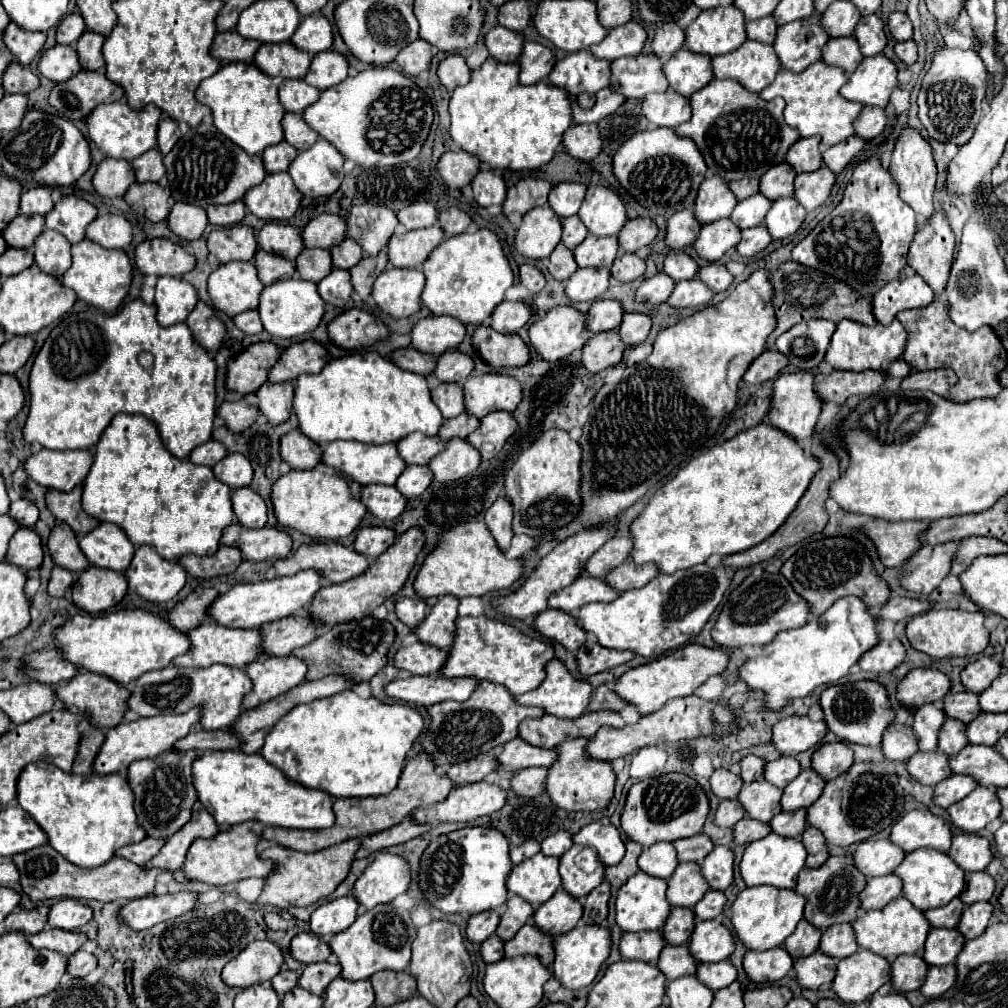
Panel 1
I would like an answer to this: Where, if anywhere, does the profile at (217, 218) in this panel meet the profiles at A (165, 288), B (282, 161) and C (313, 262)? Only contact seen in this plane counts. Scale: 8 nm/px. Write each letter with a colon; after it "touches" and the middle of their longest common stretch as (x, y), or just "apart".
A: apart
B: apart
C: apart

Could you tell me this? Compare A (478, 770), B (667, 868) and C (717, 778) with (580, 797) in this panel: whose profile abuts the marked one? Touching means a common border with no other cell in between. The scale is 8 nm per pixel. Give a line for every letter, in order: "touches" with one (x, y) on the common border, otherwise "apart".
A: apart
B: apart
C: apart

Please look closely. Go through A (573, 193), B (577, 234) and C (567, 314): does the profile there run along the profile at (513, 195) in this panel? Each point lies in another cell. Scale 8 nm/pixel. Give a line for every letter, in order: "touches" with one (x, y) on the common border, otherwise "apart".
A: touches (548, 194)
B: apart
C: apart

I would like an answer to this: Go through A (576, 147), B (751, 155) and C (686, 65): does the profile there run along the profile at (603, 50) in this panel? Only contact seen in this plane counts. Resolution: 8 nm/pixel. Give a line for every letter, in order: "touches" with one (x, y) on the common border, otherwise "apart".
A: apart
B: apart
C: apart

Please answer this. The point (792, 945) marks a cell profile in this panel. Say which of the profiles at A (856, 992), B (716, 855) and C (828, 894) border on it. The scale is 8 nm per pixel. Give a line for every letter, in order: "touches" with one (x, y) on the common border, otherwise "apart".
A: apart
B: apart
C: touches (812, 924)

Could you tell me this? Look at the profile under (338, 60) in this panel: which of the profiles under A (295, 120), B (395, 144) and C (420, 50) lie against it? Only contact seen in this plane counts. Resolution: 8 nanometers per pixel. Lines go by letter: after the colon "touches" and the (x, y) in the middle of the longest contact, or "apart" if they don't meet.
A: apart
B: touches (334, 85)
C: apart

